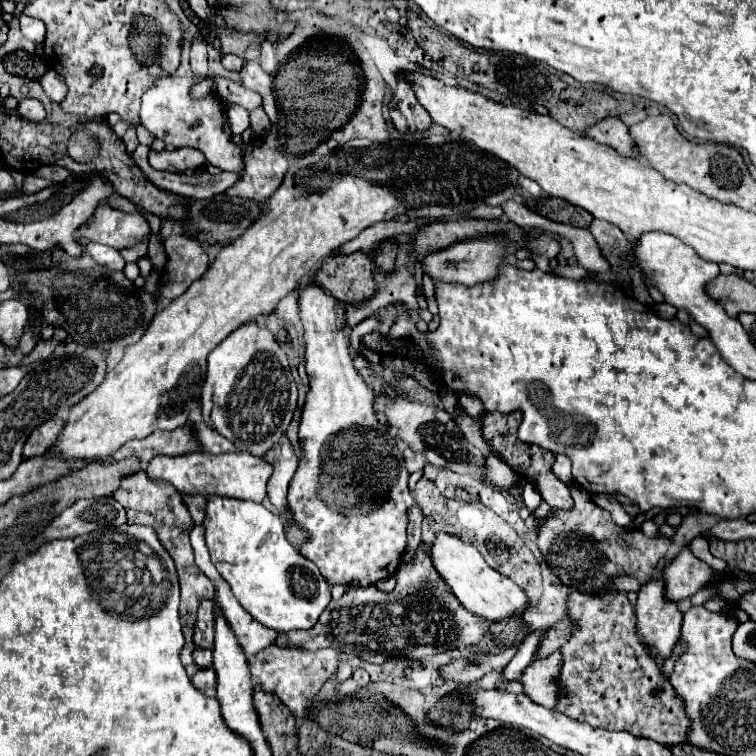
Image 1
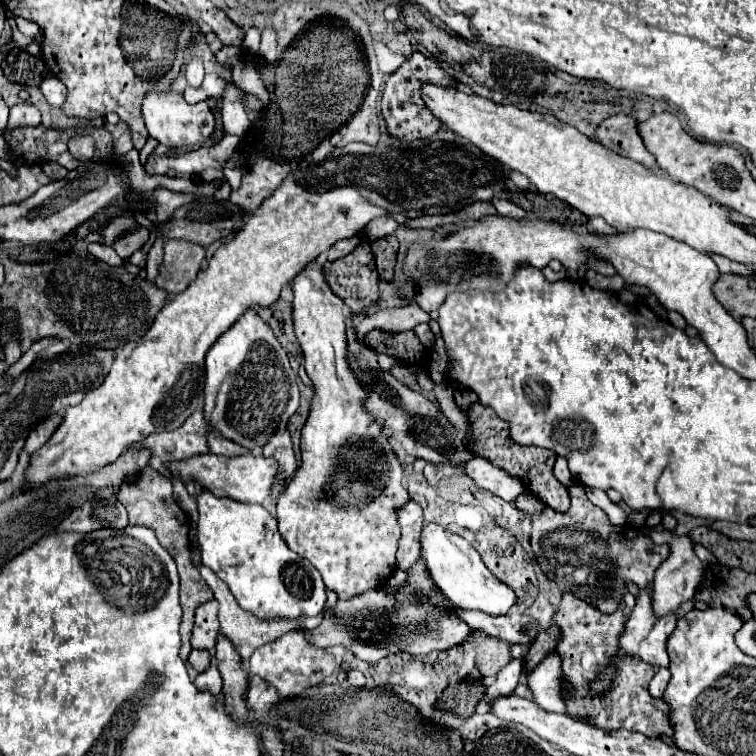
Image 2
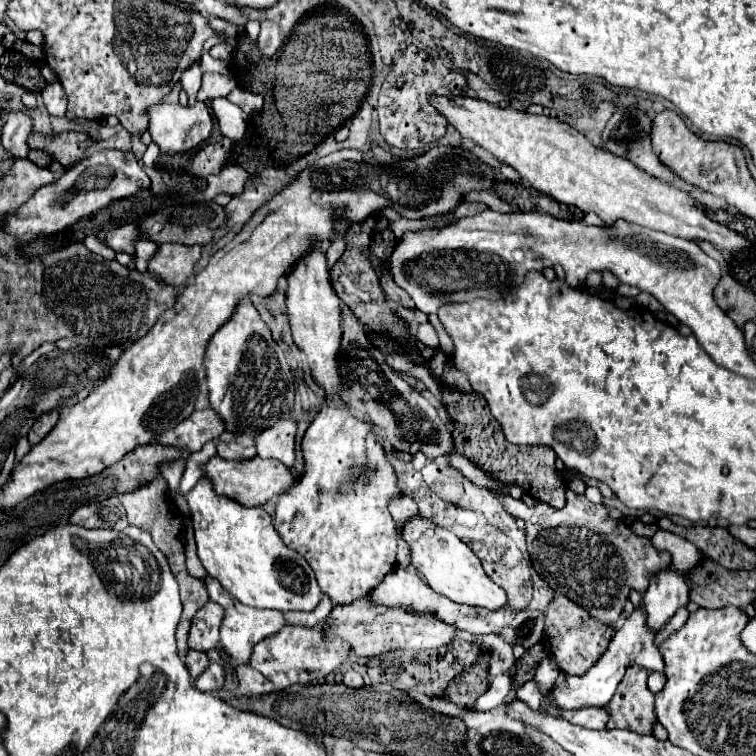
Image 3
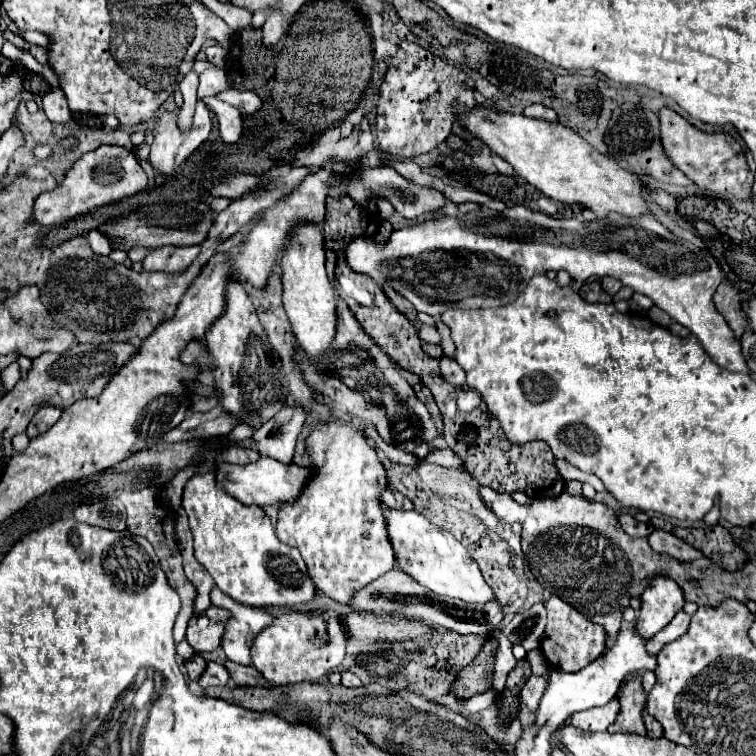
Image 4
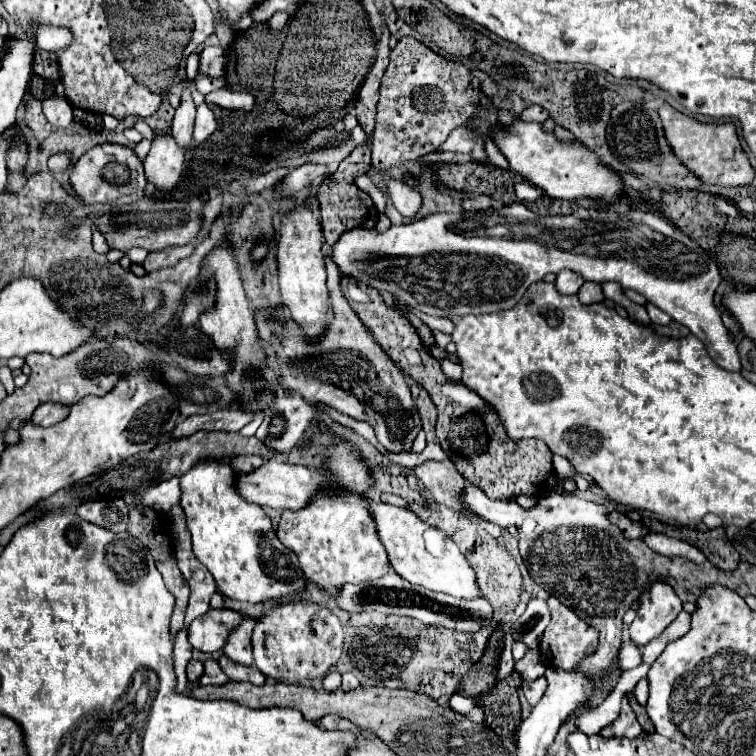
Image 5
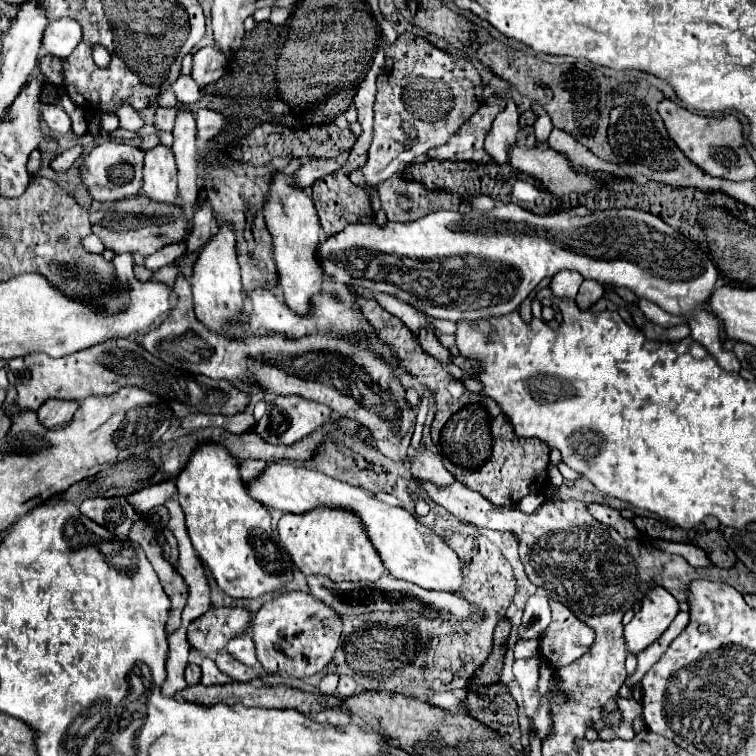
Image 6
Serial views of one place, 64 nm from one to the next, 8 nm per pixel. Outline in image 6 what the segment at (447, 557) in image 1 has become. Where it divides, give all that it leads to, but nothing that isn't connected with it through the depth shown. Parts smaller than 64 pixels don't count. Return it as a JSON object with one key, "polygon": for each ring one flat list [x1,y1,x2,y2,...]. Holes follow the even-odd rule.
{"polygon":[[272,464,270,468,264,470,260,478,256,478,256,482,248,484,248,492,264,506,290,514,304,514,314,508,340,508,352,512,360,518,362,528,372,546,376,548,386,572,392,574,394,578,418,584,426,590,446,590,446,592,458,590,462,584,462,572,460,572,462,564,440,536,436,536,430,528,422,526,414,514,406,512,404,508,388,506,358,486,338,482,306,466]]}

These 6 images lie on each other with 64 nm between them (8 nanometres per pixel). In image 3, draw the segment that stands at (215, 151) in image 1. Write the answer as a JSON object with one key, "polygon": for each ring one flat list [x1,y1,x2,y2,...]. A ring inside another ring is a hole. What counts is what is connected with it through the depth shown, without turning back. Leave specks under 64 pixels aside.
{"polygon":[[160,102,150,108,150,126,148,132,152,134,152,140,160,146,160,154,164,156,176,156,184,154,192,148,196,148,200,142,204,142,212,130,212,116,204,102,198,102,196,106,180,106,180,104,166,104]]}

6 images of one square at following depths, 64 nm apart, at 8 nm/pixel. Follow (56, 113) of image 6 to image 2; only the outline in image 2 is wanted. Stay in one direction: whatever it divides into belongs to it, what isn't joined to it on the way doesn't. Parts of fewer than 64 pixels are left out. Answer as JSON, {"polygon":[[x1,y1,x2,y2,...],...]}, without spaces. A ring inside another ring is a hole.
{"polygon":[[48,76,42,82,40,90,42,90,44,98,48,100,48,104,52,108,62,108,64,106,64,102,66,102,66,88,64,88,64,84,56,76]]}

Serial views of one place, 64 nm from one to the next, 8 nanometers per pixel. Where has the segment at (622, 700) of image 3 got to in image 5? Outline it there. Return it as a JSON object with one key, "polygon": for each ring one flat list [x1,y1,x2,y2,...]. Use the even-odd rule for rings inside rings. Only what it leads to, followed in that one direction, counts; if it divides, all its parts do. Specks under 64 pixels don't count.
{"polygon":[[624,698,624,708,620,710,620,716,612,724,608,724,606,728,600,730,600,734,604,738,612,738,612,736,616,736,616,738,636,738,640,732,642,732,642,728,636,720,636,714,630,708,628,698]]}

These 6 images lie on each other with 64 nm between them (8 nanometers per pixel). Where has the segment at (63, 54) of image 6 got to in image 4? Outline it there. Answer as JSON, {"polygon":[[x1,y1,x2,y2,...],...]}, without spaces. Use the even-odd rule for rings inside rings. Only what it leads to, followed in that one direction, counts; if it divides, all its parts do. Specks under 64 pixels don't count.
{"polygon":[[26,32,24,40,28,44,36,44,36,46,42,46,42,48,48,48,52,44,52,38,48,34,44,34,44,32]]}

